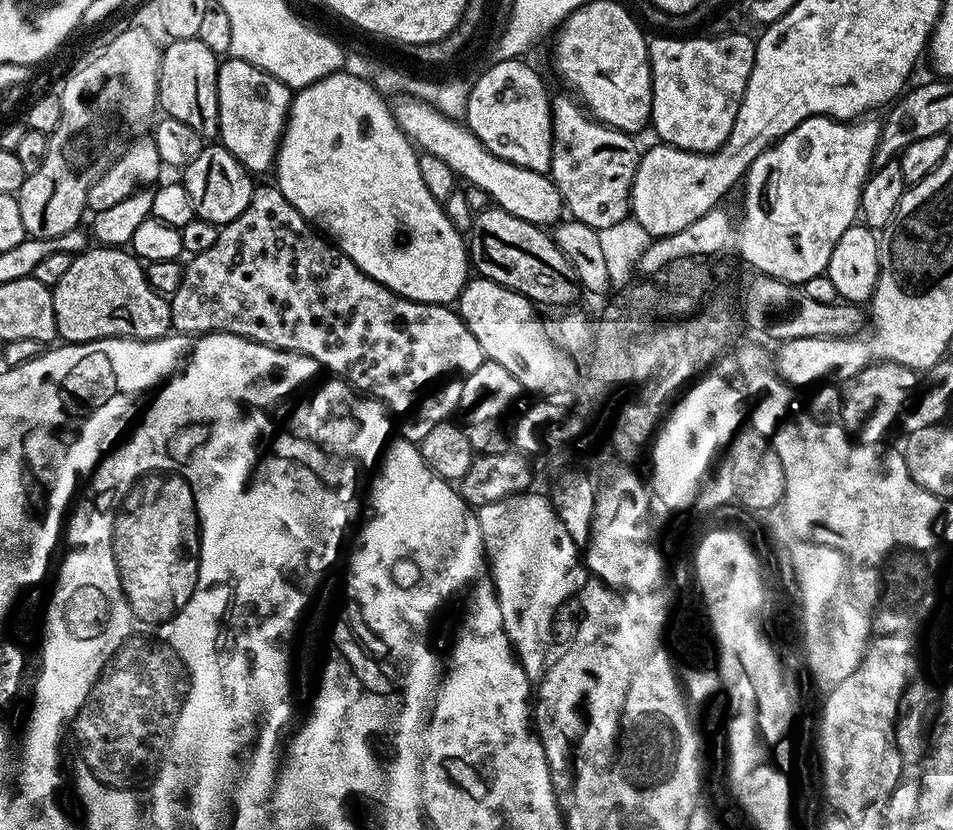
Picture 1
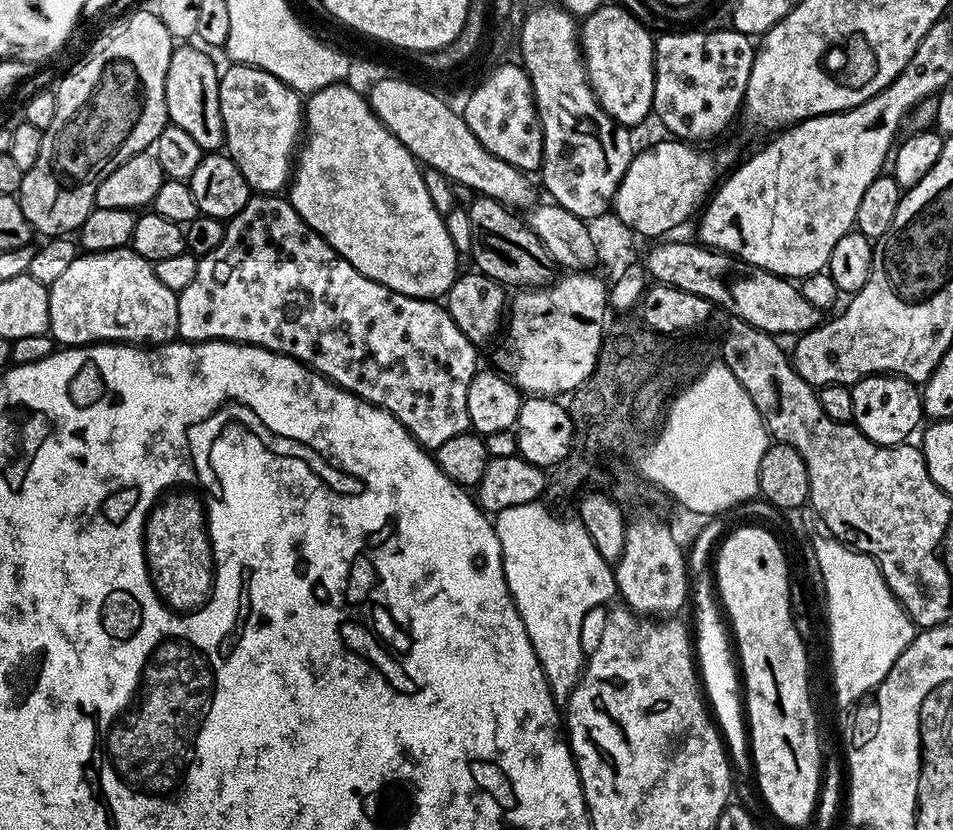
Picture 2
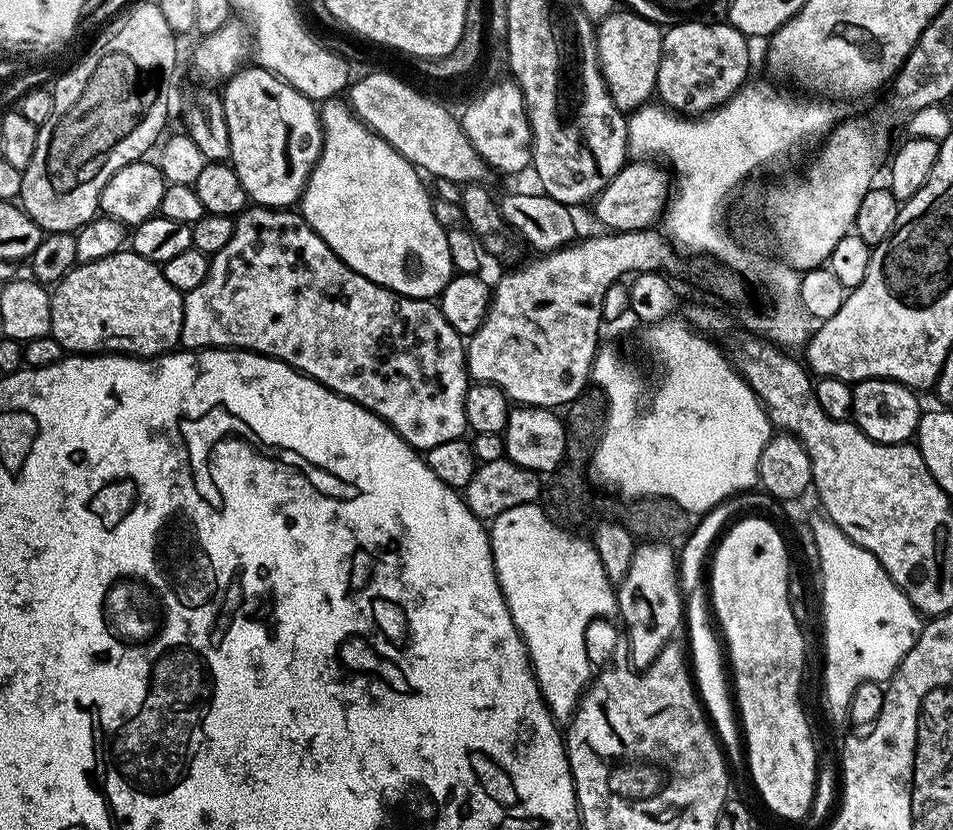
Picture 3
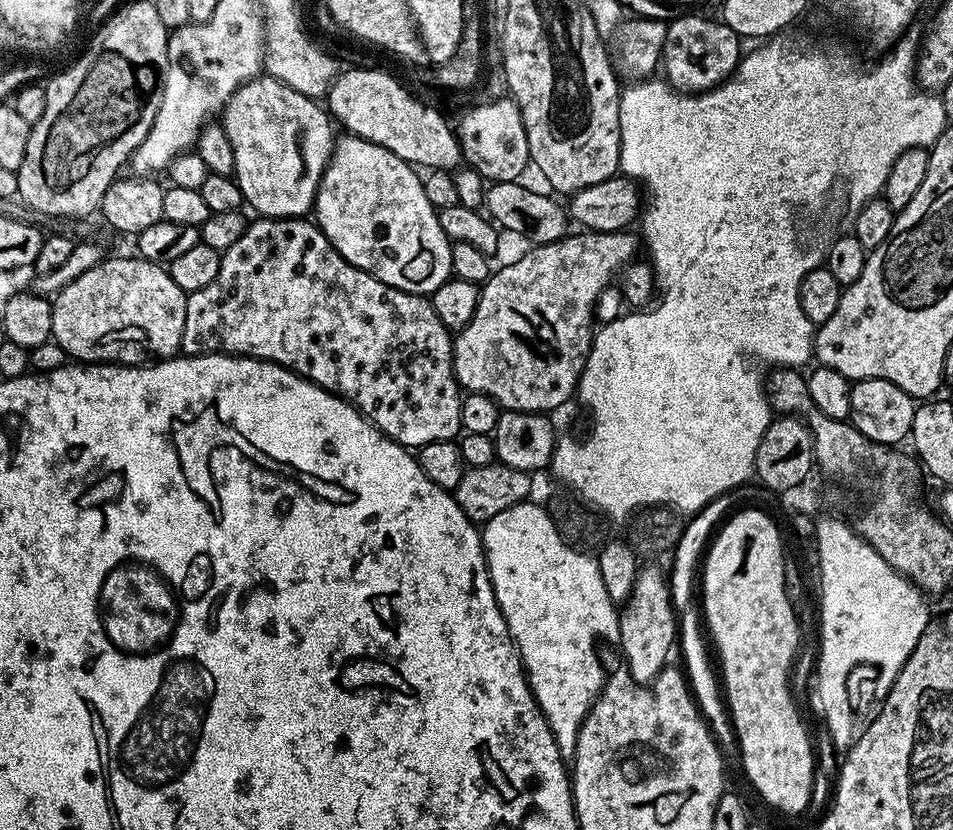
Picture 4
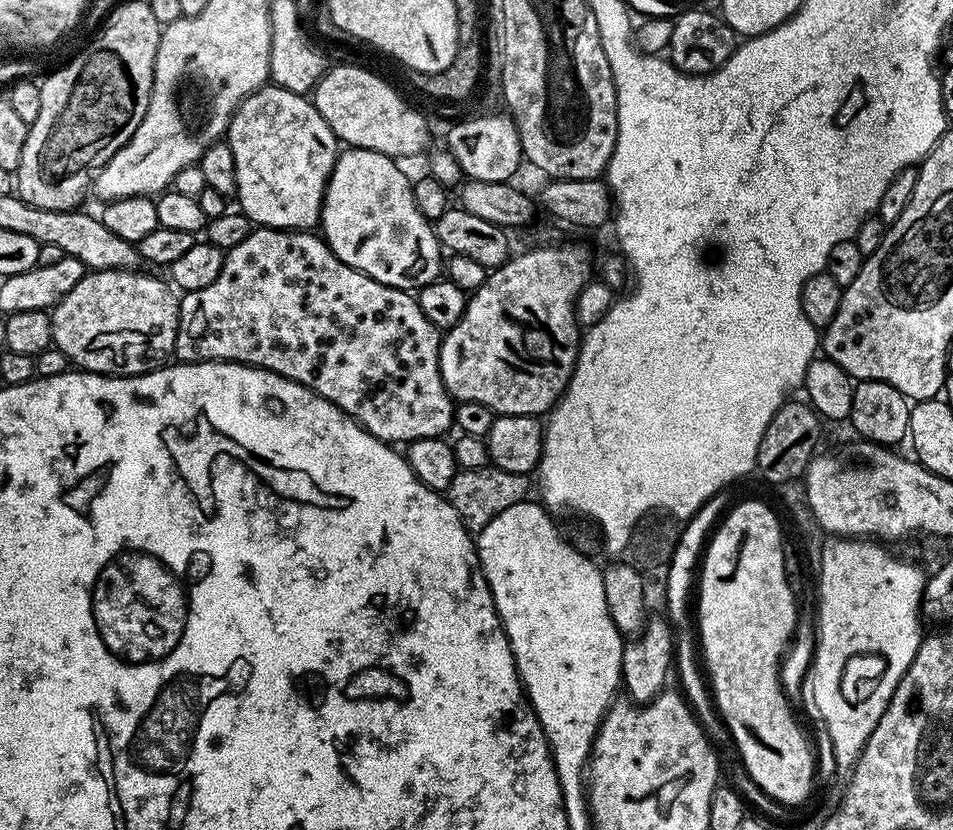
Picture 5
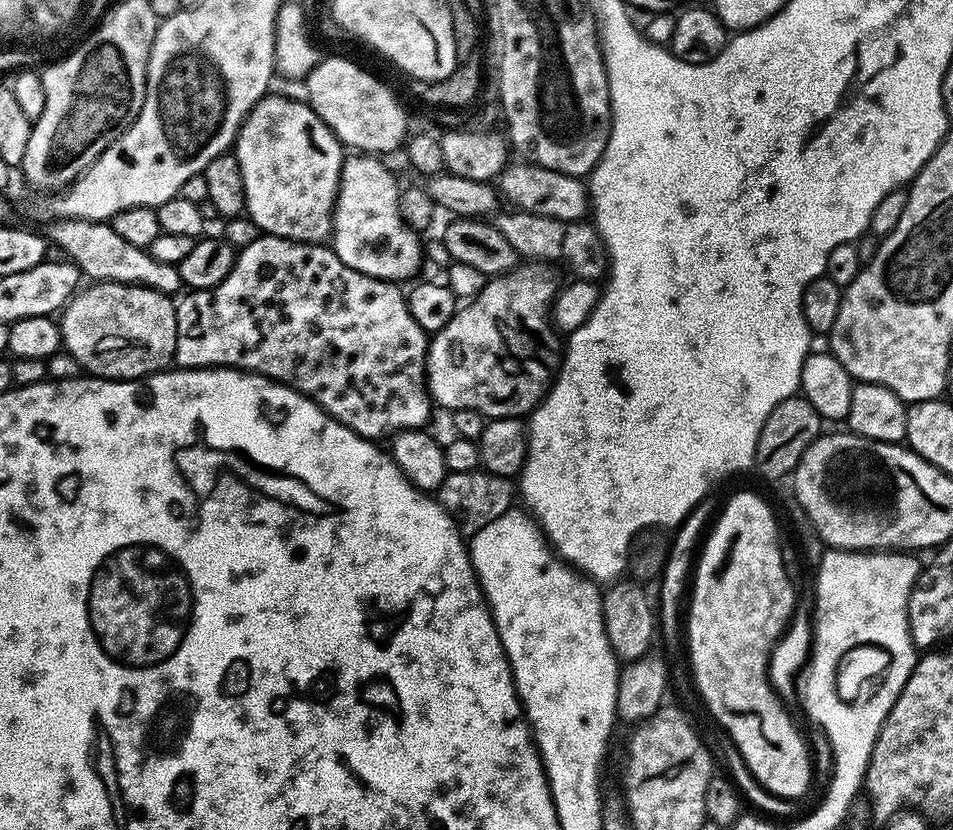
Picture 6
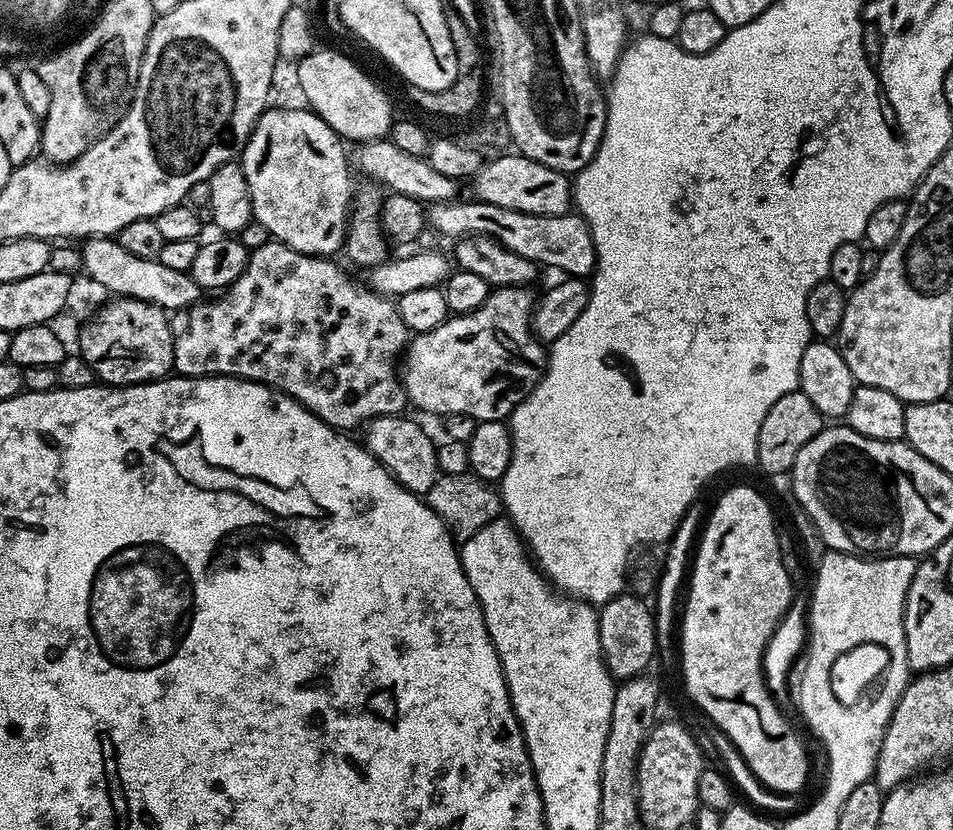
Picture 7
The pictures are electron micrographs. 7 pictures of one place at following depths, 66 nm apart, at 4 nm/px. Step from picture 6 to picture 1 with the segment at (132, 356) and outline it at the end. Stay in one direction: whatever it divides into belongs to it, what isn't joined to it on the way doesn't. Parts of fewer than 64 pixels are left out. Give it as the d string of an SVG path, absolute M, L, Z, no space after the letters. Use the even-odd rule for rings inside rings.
M92 246L79 254L73 255L70 262L70 270L66 270L66 274L62 274L62 278L58 278L58 282L51 285L51 290L52 301L54 302L56 335L61 341L69 344L85 344L91 340L105 340L106 338L114 338L115 336L123 336L130 340L156 340L159 336L169 335L172 328L171 303L165 297L161 296L160 293L152 289L148 281L148 273L145 265L131 251L125 250L120 246Z

